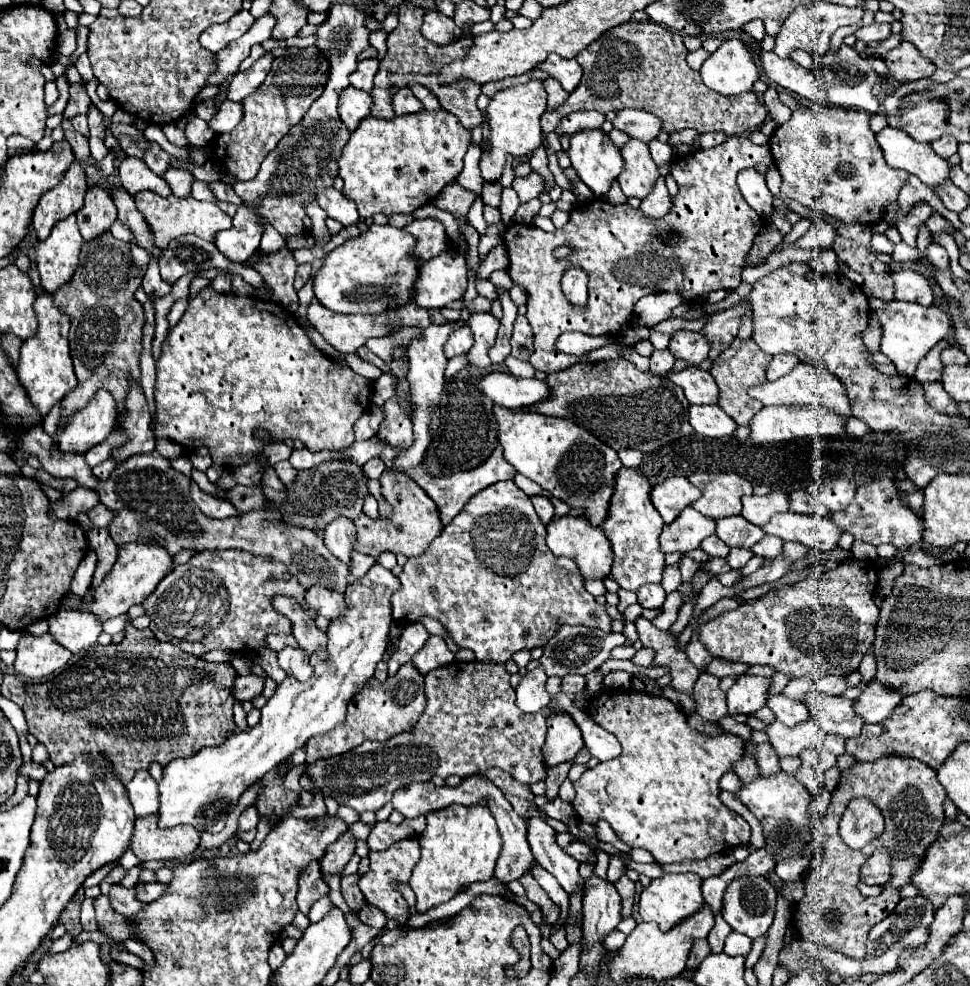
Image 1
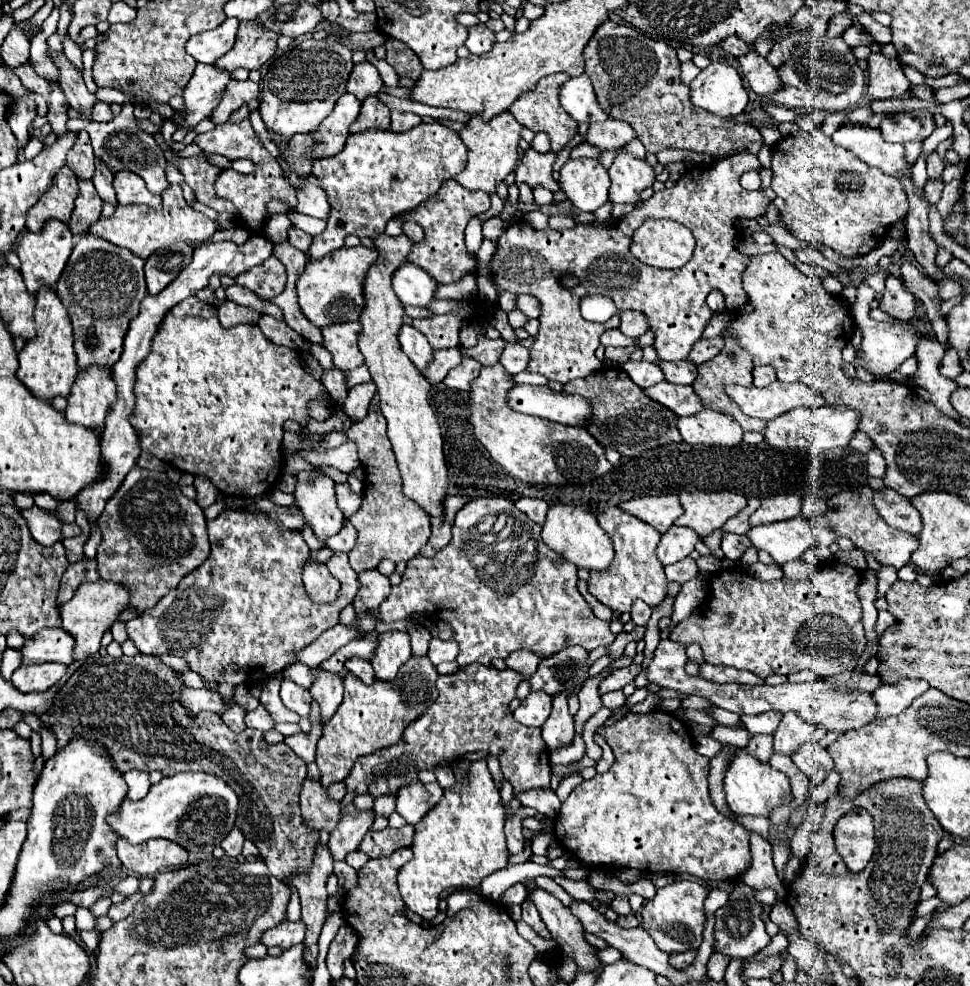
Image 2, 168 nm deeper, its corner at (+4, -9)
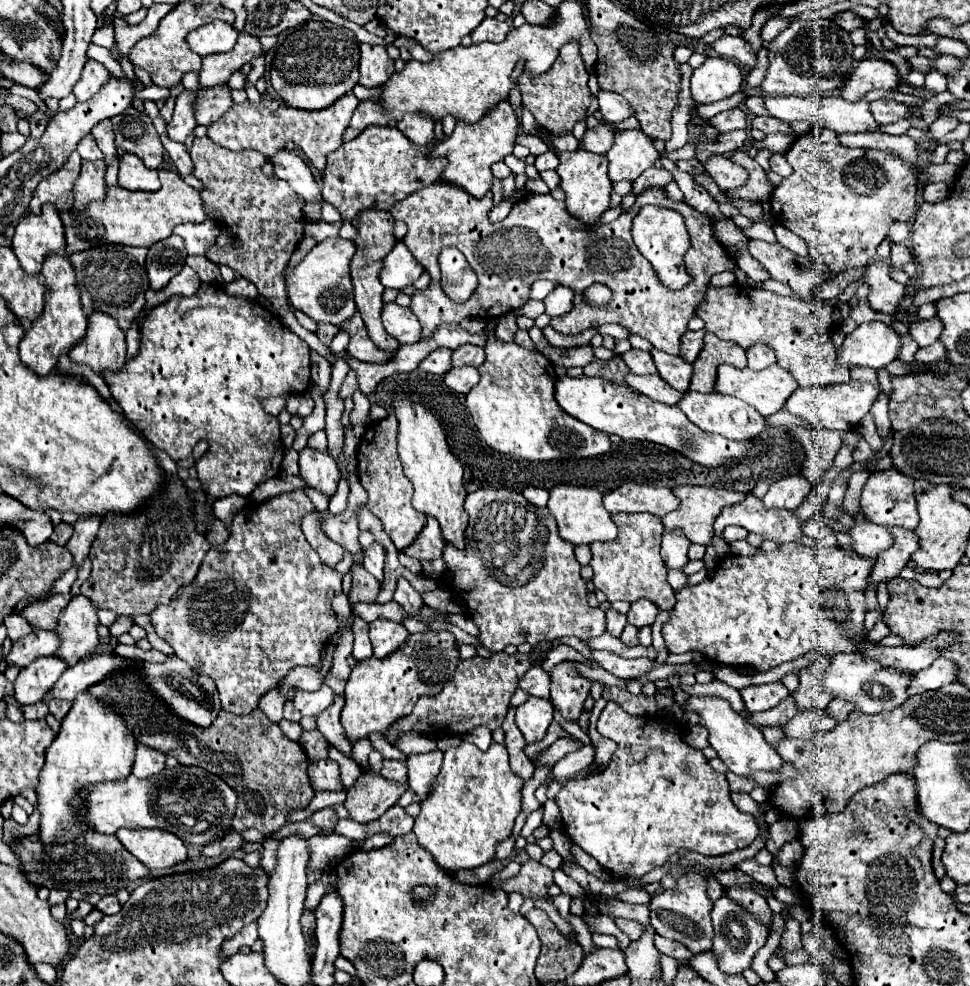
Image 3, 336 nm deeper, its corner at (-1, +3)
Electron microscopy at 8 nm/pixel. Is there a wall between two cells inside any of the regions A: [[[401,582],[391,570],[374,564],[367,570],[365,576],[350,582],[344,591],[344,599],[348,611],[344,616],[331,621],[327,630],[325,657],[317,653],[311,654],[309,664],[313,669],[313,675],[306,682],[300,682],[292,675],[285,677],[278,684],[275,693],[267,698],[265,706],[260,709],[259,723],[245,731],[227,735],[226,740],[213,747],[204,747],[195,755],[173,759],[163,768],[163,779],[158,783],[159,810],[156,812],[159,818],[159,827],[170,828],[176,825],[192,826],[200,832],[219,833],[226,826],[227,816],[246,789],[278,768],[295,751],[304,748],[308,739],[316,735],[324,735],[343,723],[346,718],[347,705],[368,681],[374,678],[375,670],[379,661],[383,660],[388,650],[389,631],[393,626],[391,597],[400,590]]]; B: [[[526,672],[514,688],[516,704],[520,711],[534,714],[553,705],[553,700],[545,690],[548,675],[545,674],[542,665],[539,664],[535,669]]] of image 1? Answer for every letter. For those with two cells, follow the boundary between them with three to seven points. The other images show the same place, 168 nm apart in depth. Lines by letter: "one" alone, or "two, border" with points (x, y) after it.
A: one
B: one

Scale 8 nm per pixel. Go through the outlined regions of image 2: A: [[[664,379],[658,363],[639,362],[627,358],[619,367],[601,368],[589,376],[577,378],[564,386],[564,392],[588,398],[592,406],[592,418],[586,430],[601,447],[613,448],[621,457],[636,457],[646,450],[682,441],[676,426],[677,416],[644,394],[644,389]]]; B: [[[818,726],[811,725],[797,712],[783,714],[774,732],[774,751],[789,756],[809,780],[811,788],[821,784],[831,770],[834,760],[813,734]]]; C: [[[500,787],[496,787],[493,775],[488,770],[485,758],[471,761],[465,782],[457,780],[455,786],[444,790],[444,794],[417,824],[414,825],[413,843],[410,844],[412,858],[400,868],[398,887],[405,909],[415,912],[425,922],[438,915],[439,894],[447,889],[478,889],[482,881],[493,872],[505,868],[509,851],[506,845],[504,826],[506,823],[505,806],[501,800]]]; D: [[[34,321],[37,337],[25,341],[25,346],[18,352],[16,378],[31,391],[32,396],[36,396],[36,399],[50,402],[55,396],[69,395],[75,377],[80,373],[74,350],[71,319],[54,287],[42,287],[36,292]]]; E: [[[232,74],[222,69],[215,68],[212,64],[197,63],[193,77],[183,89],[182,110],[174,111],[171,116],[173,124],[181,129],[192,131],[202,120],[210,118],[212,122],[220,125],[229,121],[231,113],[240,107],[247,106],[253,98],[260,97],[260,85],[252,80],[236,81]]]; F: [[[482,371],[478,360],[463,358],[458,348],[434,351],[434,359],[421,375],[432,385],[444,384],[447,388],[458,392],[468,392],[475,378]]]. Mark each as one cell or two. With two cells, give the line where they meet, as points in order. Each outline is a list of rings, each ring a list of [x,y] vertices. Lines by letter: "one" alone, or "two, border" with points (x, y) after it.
A: two, border (621, 366), (626, 375), (638, 387), (643, 389)
B: two, border (815, 738), (802, 744), (790, 756)
C: one
D: one
E: two, border (232, 79), (224, 87), (224, 91), (212, 109), (210, 117)
F: two, border (463, 358), (446, 374), (442, 382)

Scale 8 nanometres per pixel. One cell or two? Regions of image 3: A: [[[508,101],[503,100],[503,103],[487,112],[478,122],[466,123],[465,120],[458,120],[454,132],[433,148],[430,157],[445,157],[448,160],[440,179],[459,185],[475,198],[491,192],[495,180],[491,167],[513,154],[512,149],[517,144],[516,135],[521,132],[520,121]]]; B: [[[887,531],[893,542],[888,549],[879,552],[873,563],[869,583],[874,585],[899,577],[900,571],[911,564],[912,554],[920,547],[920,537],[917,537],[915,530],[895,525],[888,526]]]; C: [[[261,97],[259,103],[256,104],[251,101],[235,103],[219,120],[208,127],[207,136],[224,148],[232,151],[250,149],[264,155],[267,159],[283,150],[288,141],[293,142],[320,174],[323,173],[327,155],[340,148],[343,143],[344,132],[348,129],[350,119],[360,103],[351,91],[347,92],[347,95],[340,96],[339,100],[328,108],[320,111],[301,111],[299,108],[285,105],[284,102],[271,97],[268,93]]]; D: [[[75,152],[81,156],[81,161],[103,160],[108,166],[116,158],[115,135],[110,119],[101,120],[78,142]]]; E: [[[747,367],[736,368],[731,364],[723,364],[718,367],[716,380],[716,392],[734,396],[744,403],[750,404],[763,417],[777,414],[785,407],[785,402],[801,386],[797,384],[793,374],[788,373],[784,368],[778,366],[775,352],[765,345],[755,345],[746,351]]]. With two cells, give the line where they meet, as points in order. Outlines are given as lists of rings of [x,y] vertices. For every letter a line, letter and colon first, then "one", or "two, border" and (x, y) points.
A: one
B: one
C: one
D: two, border (91, 133), (96, 146), (103, 159)
E: two, border (776, 364), (772, 363), (758, 370), (747, 367)

